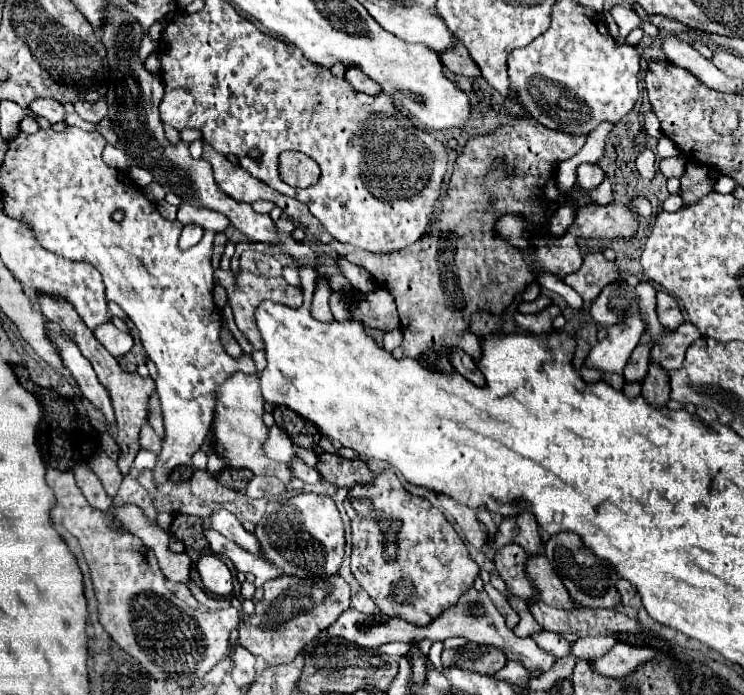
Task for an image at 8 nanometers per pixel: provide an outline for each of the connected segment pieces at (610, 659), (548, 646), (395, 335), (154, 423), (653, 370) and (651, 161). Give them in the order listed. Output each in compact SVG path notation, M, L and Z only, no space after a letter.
M615 643L607 655L591 661L591 665L607 677L623 677L631 673L639 663L653 659L653 655L655 651L651 647L633 647L627 643Z
M539 631L539 633L533 633L529 635L543 651L551 653L553 657L567 657L571 653L571 647L569 643L557 635L557 633L549 633L549 631Z
M393 329L391 333L385 333L385 339L383 339L383 347L387 349L387 351L393 351L395 347L399 347L399 343L401 343L401 331L399 329Z
M153 393L149 399L149 415L147 415L149 425L155 429L159 437L163 437L163 417L161 417L161 405L159 405L159 395Z
M651 365L643 379L643 397L655 405L663 407L669 401L669 373L661 365Z
M645 149L645 151L637 157L637 169L639 169L641 177L645 177L645 179L653 179L653 177L655 177L655 161L655 153L649 151L649 149Z

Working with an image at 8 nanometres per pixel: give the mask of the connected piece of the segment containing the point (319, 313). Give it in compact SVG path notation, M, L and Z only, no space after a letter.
M319 279L315 293L313 293L313 301L311 301L311 315L317 321L333 321L333 313L329 309L329 295L331 295L331 287L327 283L327 279Z

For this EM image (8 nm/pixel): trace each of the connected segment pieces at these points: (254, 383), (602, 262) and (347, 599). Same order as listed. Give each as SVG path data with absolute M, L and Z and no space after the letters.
M233 373L215 393L217 399L215 399L213 433L217 443L213 445L213 451L225 461L229 461L229 465L235 469L249 469L253 475L273 475L283 483L289 483L293 479L289 467L285 463L271 463L271 459L263 455L263 439L267 437L269 429L261 419L265 401L259 395L259 377Z
M589 253L581 269L563 281L571 285L583 297L583 301L593 301L607 283L617 279L617 275L619 271L613 261L607 261L601 253Z
M279 575L279 579L267 581L263 591L255 613L241 617L237 631L239 643L269 665L291 663L299 651L319 635L319 631L325 631L351 605L351 589L339 575L305 583L289 575Z

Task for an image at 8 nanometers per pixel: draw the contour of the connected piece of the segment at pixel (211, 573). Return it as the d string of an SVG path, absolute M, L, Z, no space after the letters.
M205 555L197 563L199 575L205 583L205 587L215 595L229 595L231 593L231 571L227 565L217 559L215 555Z

